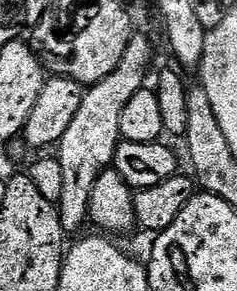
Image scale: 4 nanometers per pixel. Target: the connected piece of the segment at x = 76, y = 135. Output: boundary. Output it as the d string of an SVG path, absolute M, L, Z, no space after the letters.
M140 31L133 32L130 43L126 43L126 52L123 53L122 59L118 62L118 67L106 75L106 79L99 81L97 85L91 86L85 92L82 99L82 107L78 107L78 115L74 115L74 120L70 122L70 128L67 129L66 135L62 135L58 146L58 156L62 163L62 199L58 202L60 211L60 222L64 228L65 234L79 234L85 224L89 224L90 218L88 208L90 207L90 194L94 191L94 183L98 183L98 175L103 169L109 168L116 160L116 148L120 146L122 140L120 128L122 127L122 111L126 111L126 103L138 95L138 91L145 88L148 77L148 68L152 65L152 45L146 38L140 34Z

